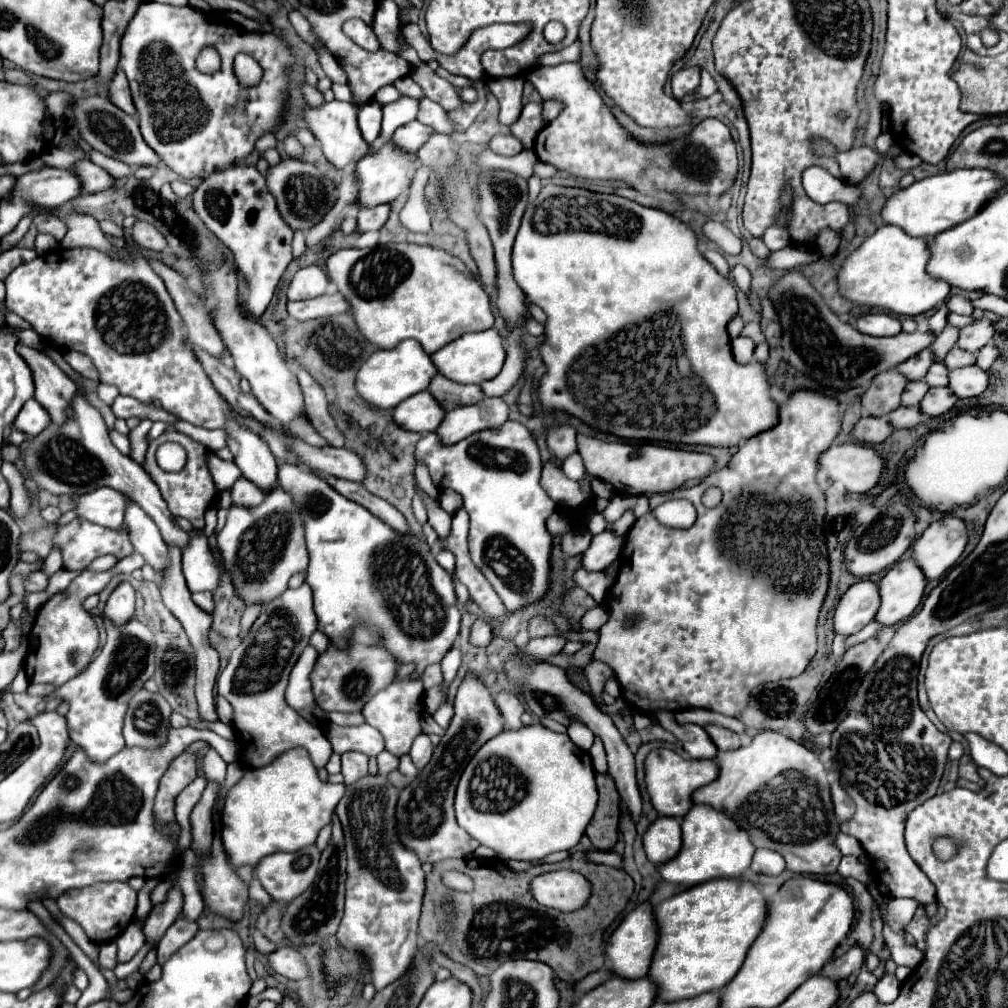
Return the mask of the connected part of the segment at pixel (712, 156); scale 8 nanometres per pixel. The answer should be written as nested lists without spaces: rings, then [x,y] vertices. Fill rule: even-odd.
[[[568,62],[552,68],[538,68],[525,74],[524,78],[534,84],[542,100],[556,100],[564,106],[558,118],[544,126],[534,142],[536,156],[558,170],[566,170],[582,178],[626,180],[642,192],[666,190],[676,194],[710,196],[720,196],[726,192],[738,174],[734,140],[728,126],[716,118],[702,120],[692,132],[672,144],[642,146],[616,122],[594,84],[582,74],[582,67],[578,64]]]

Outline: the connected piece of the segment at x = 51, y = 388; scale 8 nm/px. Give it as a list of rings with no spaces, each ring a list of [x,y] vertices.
[[[22,342],[16,344],[16,352],[26,360],[34,378],[34,398],[50,410],[50,418],[54,424],[62,420],[62,412],[66,404],[70,404],[70,396],[74,396],[74,382],[58,368],[58,364],[44,352],[30,348]]]

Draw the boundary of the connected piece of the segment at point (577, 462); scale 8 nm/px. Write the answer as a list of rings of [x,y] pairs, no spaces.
[[[576,452],[574,456],[568,456],[566,462],[562,462],[562,470],[564,470],[566,476],[572,478],[572,480],[580,480],[580,478],[584,478],[584,464],[582,464],[580,454]]]

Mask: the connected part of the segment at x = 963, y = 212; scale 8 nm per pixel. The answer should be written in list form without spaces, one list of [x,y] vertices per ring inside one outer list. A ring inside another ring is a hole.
[[[980,168],[936,174],[890,194],[880,210],[880,218],[884,224],[898,226],[910,236],[932,238],[944,228],[952,228],[954,224],[974,216],[974,212],[978,212],[982,204],[986,204],[992,196],[996,196],[996,192],[1002,186],[1004,182],[1000,180],[998,174]]]

